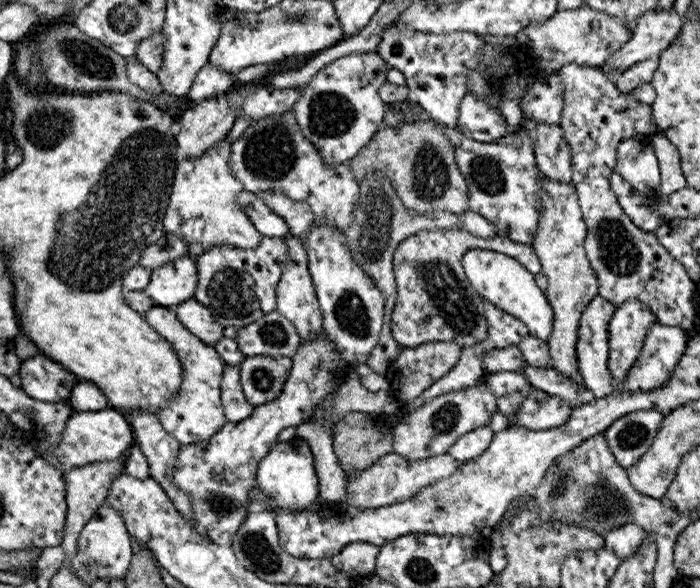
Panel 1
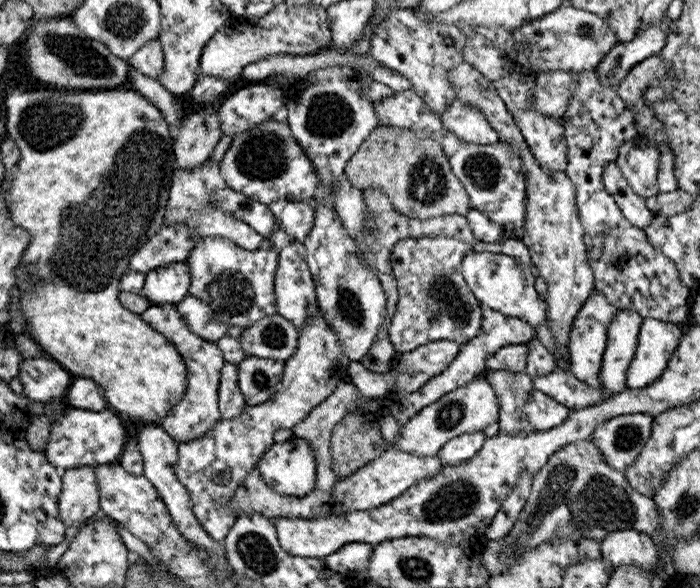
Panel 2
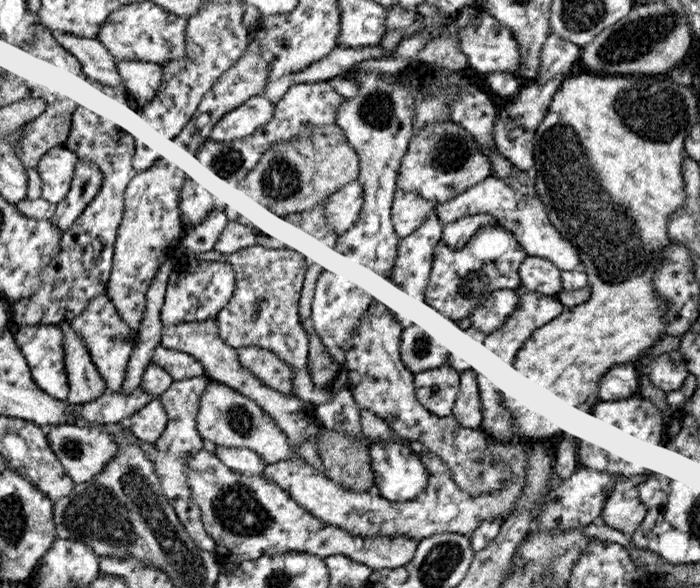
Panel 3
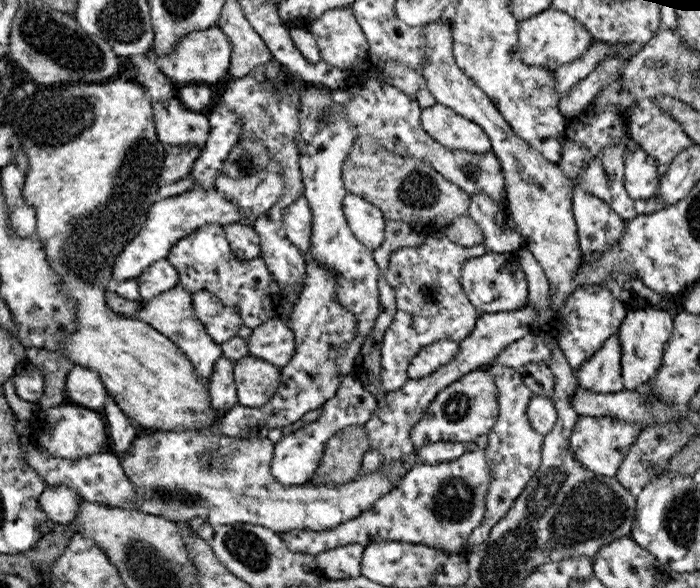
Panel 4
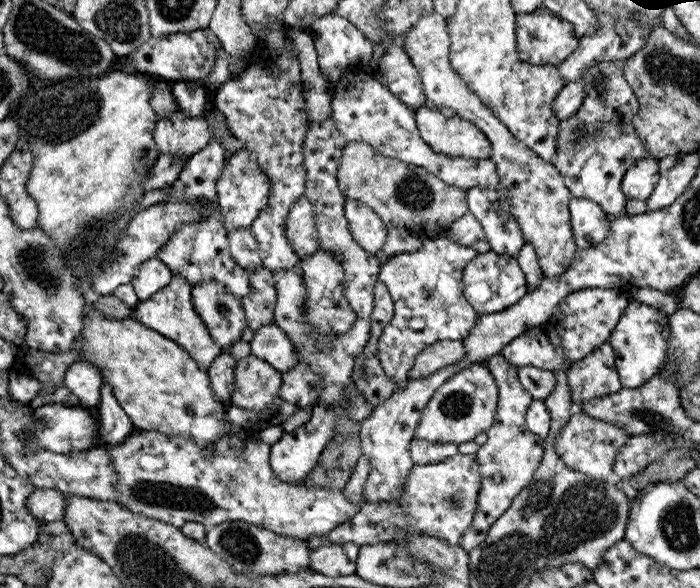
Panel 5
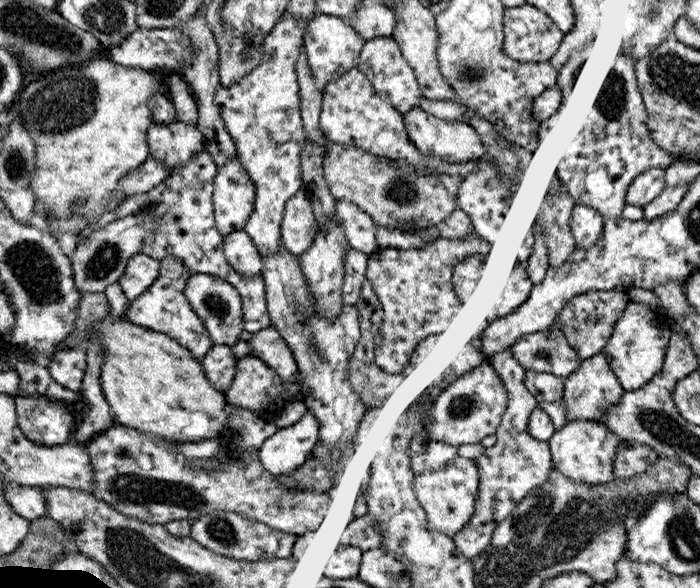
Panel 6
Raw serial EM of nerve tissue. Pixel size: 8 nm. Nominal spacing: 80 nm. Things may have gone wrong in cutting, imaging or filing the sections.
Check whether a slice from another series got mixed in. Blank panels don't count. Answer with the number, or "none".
none

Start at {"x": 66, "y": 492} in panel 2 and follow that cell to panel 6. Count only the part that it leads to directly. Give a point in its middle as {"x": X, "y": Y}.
{"x": 30, "y": 503}

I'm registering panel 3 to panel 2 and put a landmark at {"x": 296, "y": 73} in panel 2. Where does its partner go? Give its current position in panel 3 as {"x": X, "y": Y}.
{"x": 408, "y": 65}

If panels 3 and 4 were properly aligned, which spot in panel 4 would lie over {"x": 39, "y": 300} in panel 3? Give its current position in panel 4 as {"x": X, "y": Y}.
{"x": 655, "y": 291}

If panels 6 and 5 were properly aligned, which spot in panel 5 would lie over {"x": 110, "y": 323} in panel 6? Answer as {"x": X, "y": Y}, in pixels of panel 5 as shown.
{"x": 121, "y": 329}

